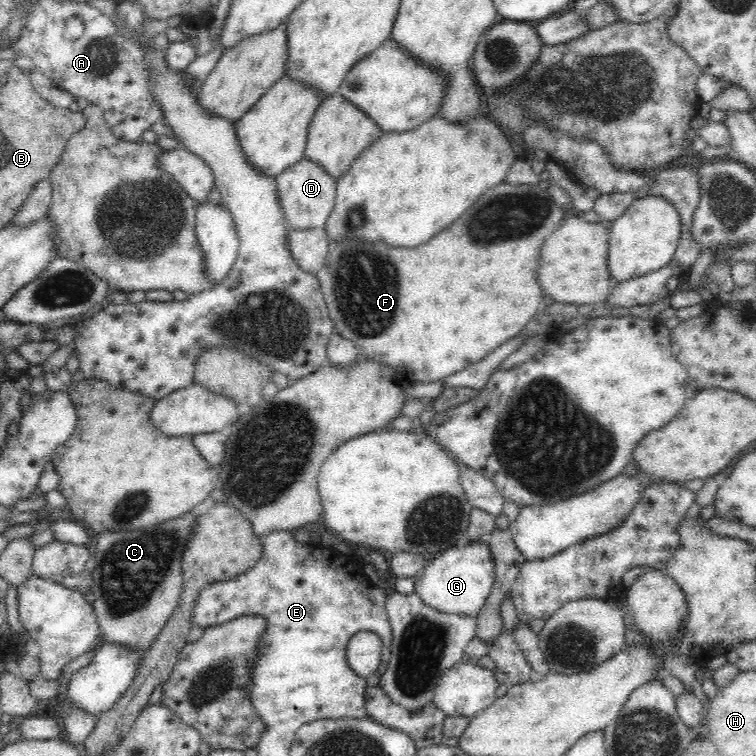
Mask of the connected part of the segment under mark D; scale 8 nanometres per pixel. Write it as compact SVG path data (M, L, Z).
M303 158L276 178L276 197L290 230L323 228L334 208L336 180L320 165Z

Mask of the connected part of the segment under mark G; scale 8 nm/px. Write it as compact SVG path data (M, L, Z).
M461 541L446 550L435 553L435 557L429 560L416 576L412 577L414 593L422 599L422 603L440 612L460 617L473 617L482 610L494 586L494 568L494 559L487 542Z

